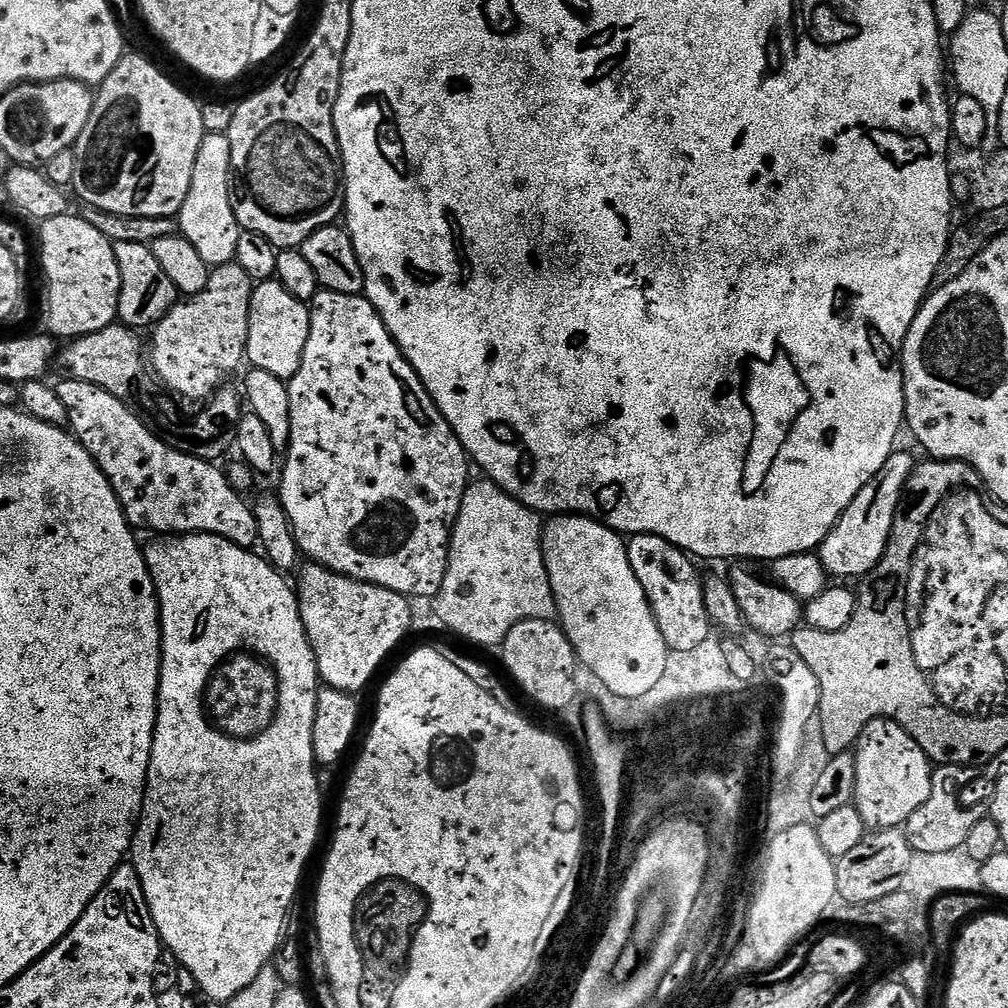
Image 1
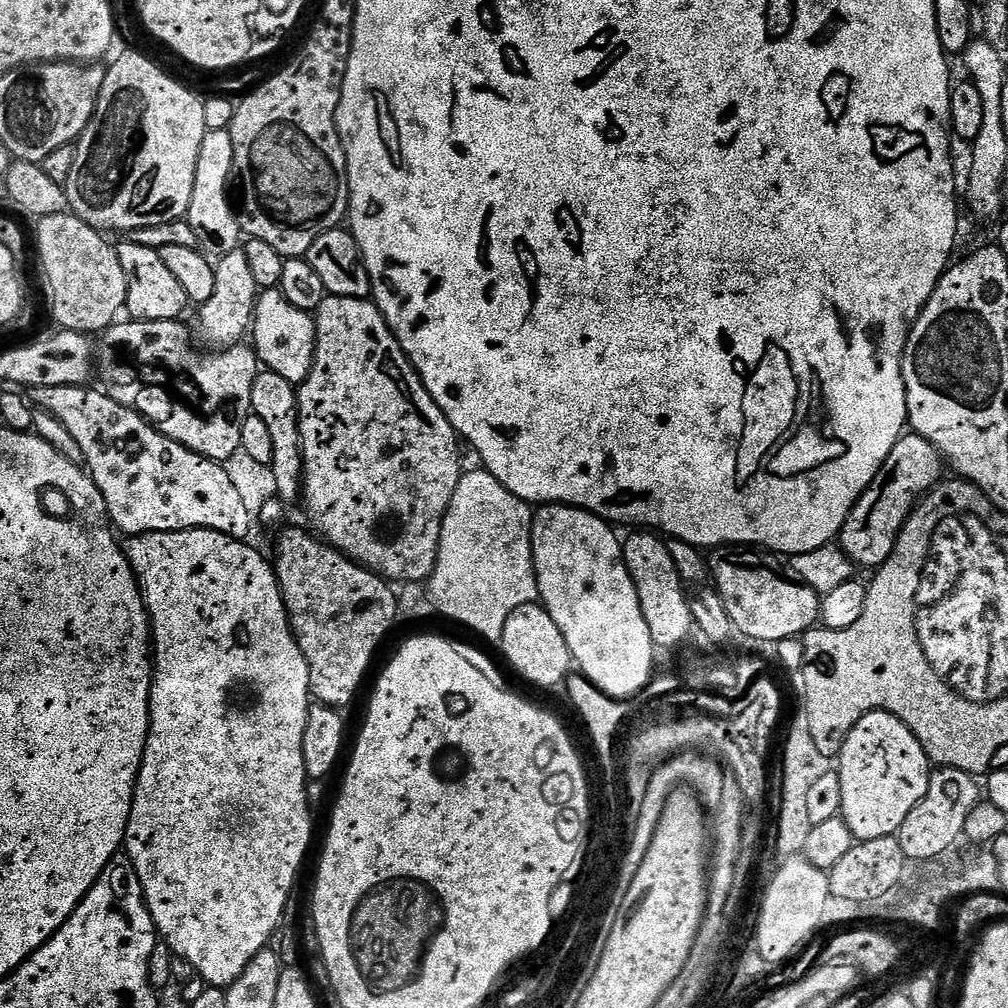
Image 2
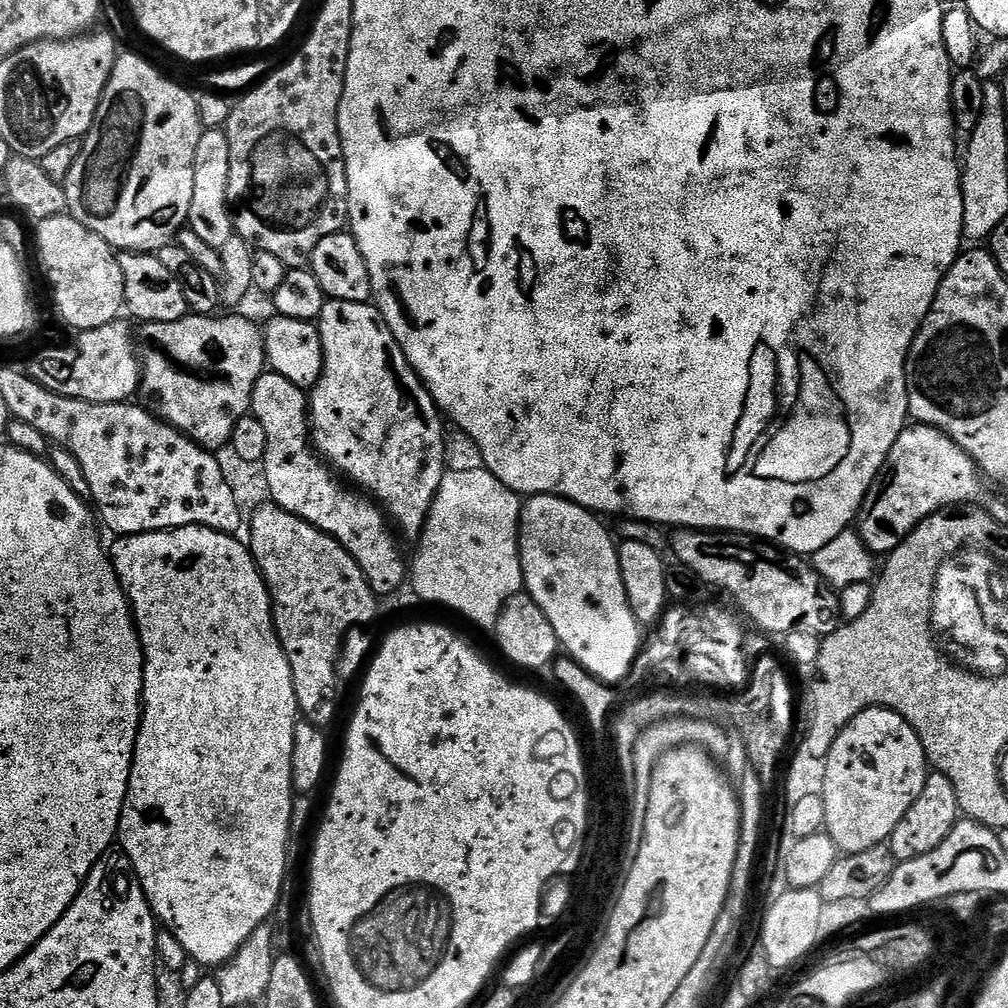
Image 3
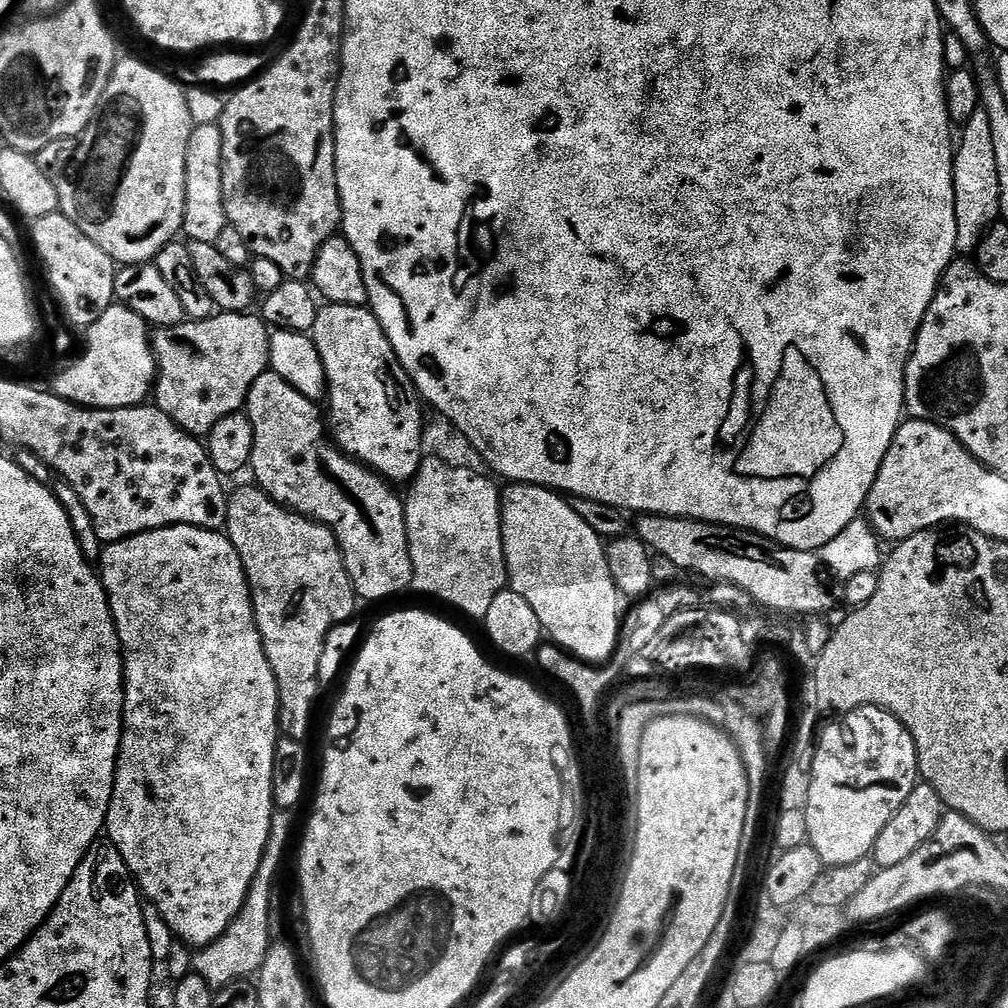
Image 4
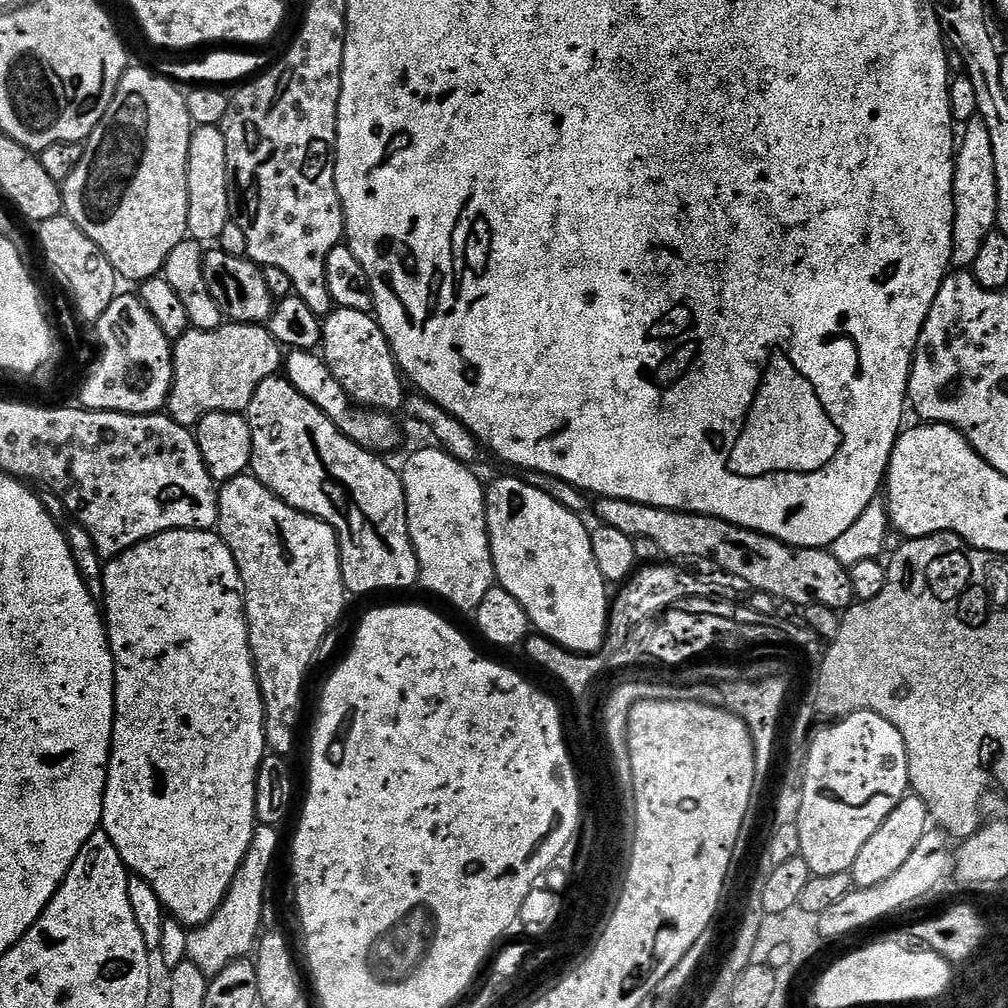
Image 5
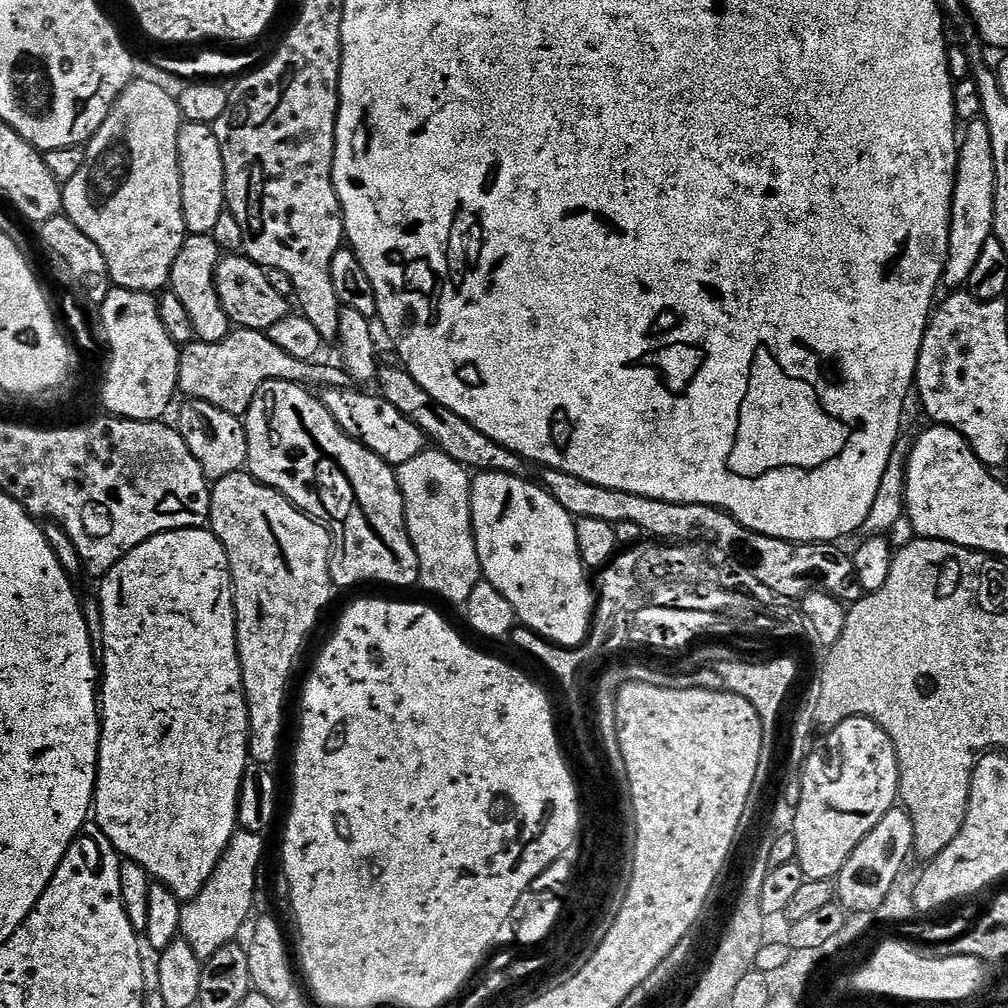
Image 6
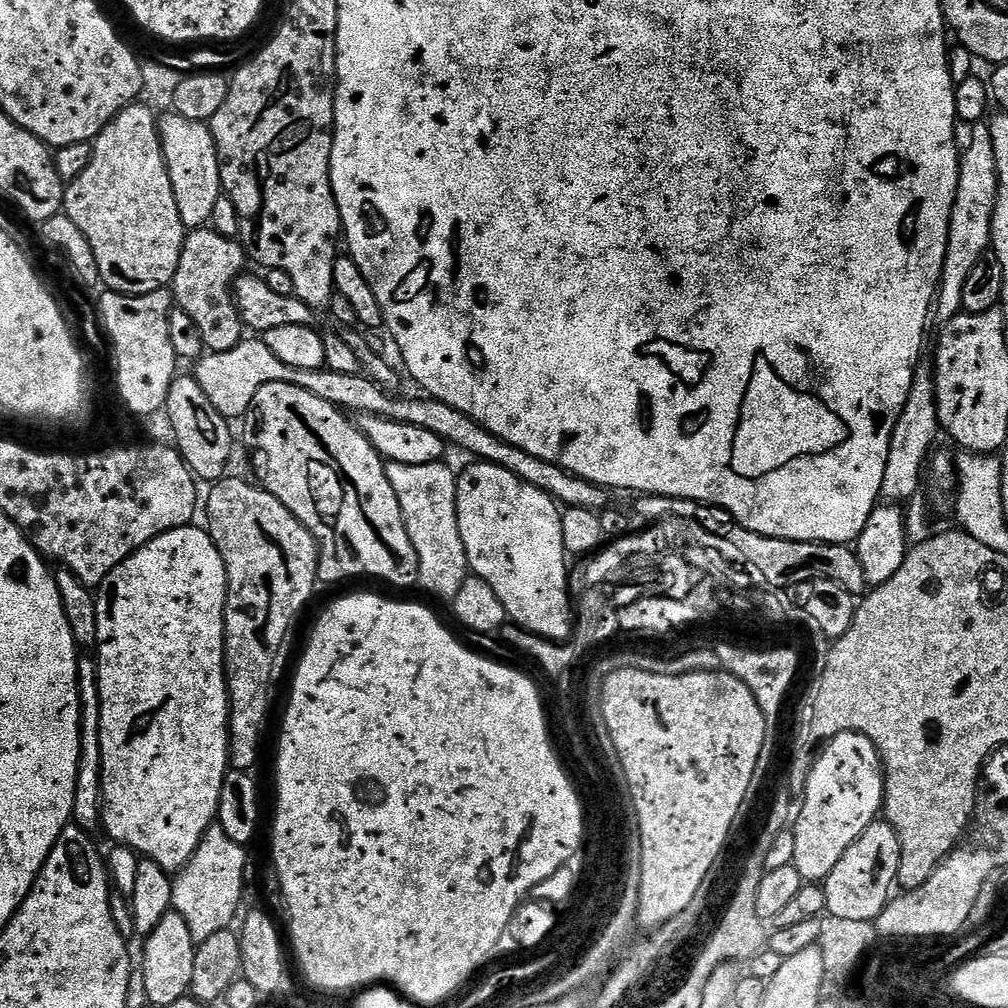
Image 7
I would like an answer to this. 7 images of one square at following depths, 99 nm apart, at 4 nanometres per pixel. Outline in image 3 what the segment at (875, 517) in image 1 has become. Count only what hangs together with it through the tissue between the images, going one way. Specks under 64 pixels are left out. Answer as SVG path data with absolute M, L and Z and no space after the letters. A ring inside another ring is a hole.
M916 424L905 427L903 434L894 442L882 470L870 486L866 498L858 513L858 531L862 542L872 553L890 554L906 537L915 532L917 526L928 516L953 506L972 506L980 496L980 480L982 473L962 450L945 432L931 428L929 424Z

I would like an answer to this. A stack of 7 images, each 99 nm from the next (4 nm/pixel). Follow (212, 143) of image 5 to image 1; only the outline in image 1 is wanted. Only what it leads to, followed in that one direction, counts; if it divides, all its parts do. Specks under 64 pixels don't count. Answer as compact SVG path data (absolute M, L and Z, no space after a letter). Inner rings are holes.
M207 133L202 146L198 146L198 158L194 158L194 174L190 178L186 202L178 213L178 228L210 266L231 264L236 258L242 229L232 209L233 191L234 177L227 135Z

